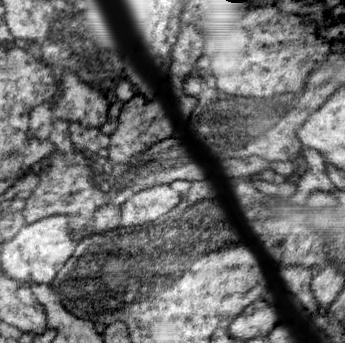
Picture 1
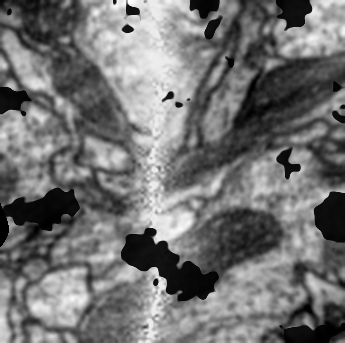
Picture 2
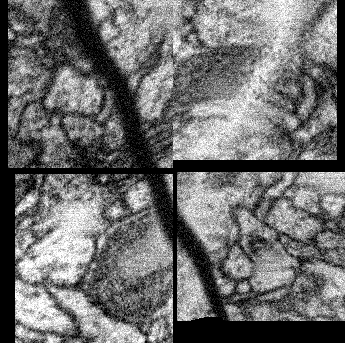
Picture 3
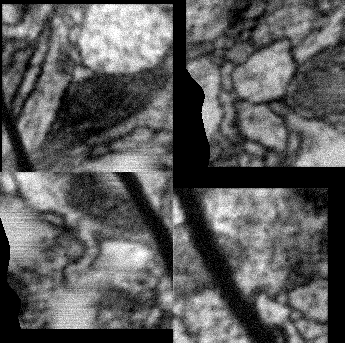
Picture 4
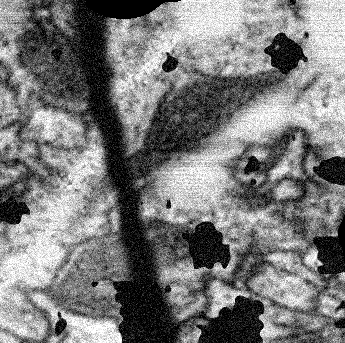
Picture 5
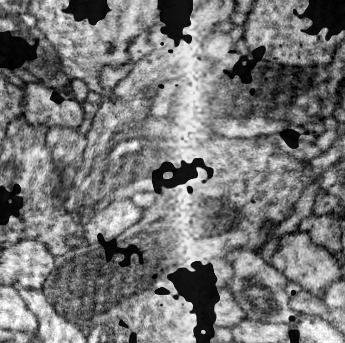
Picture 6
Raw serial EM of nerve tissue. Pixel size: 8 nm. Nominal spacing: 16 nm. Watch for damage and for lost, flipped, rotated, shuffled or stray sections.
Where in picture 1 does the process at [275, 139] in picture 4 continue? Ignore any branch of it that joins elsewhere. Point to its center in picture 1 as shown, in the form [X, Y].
[14, 305]

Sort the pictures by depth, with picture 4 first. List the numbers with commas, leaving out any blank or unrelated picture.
4, 2, 5, 1, 3, 6

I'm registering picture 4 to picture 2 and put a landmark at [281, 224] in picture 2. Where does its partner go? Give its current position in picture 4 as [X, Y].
[248, 249]

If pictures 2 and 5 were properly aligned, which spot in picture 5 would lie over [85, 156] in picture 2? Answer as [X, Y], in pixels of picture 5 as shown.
[31, 131]

